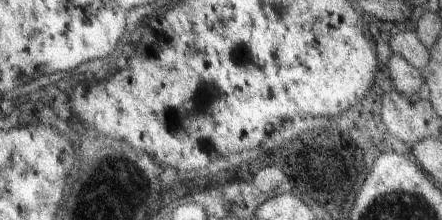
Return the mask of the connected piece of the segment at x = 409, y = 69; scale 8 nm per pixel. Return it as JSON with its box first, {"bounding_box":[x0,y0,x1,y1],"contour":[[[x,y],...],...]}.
{"bounding_box":[385,54,424,95],"contour":[[[391,54],[385,63],[392,87],[403,95],[416,95],[424,82],[421,72],[399,55]]]}

